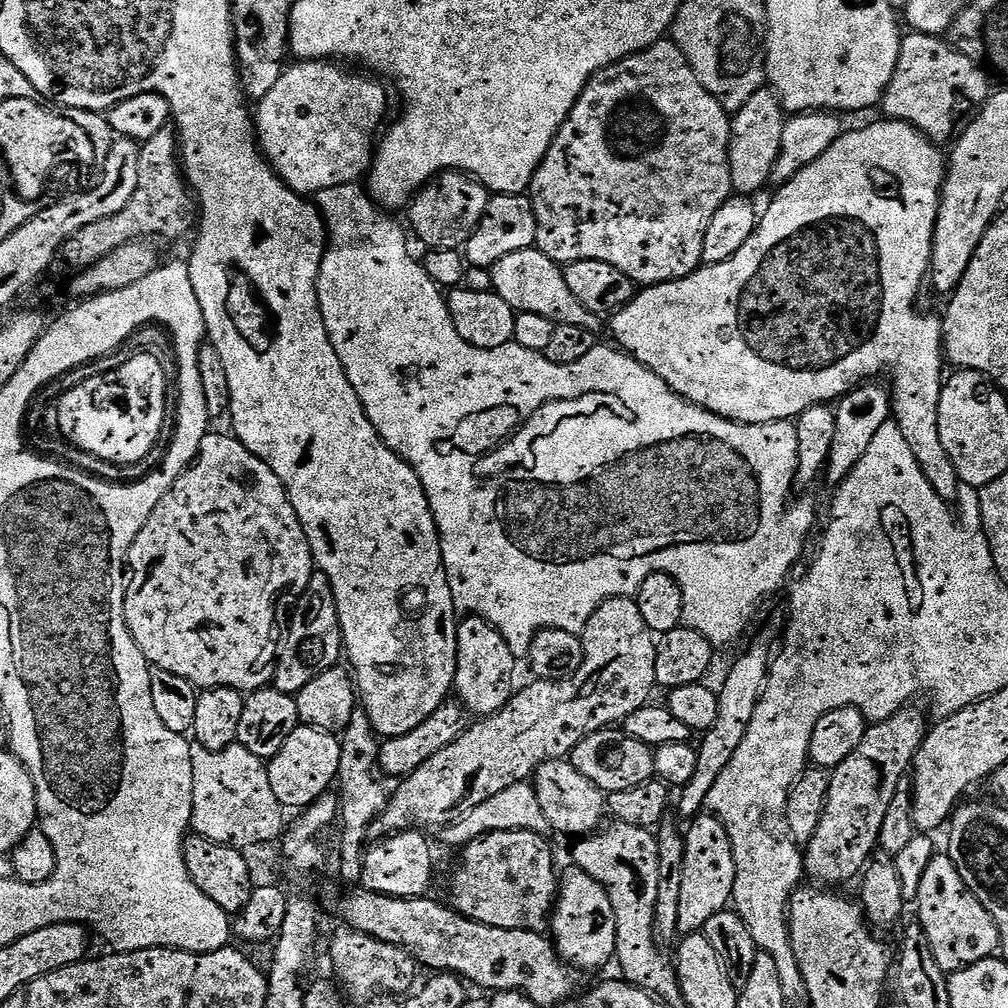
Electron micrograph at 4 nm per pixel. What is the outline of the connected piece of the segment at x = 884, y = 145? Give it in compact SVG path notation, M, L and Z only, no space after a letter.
M880 118L877 124L868 124L865 128L856 128L853 132L845 131L834 142L834 146L830 146L830 150L826 150L826 154L822 154L822 158L818 158L814 162L810 162L810 166L806 166L806 170L802 170L793 178L789 184L779 185L776 197L772 200L772 205L768 209L763 209L762 215L759 217L754 234L746 242L746 246L742 246L742 250L738 250L738 254L734 254L734 258L730 258L726 262L718 262L717 264L709 264L697 268L694 274L690 274L681 280L674 282L666 282L665 284L654 284L645 287L643 290L637 291L636 297L621 312L615 313L611 317L612 332L616 335L615 343L619 345L628 355L633 356L639 364L646 365L654 374L658 374L663 380L672 387L683 400L688 400L692 404L696 404L699 408L705 408L708 412L718 414L723 420L737 420L740 424L769 424L775 420L792 420L797 416L801 416L807 408L815 404L828 404L829 402L839 401L840 397L847 395L854 388L859 388L861 384L871 381L879 372L892 372L892 384L890 383L890 395L893 405L898 406L894 412L895 423L899 424L902 434L906 438L906 442L910 446L910 450L914 450L914 454L918 458L918 462L922 466L922 470L926 474L926 478L930 482L930 486L934 486L934 490L938 494L938 498L949 502L959 501L962 496L962 485L958 474L954 470L954 462L950 458L950 454L946 454L946 446L942 446L942 434L936 432L936 409L938 398L944 394L944 385L946 383L946 353L944 350L944 325L941 317L923 316L916 309L916 299L920 296L920 287L925 287L926 281L930 276L932 267L932 239L936 236L936 219L940 214L940 192L944 189L944 179L946 177L946 156L944 156L939 147L933 144L915 124L907 124L901 120L890 120Z

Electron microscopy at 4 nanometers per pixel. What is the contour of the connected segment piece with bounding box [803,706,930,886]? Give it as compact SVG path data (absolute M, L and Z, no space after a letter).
M916 706L903 708L898 714L869 726L862 738L862 746L858 746L846 762L831 769L822 822L818 822L814 838L810 838L803 849L804 874L813 885L836 886L832 884L855 881L868 867L880 843L886 809L890 807L901 780L905 779L907 772L904 771L913 767L916 751L928 735L929 727L930 720Z

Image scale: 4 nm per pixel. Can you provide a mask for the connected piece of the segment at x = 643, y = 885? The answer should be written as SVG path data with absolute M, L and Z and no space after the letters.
M612 822L603 830L577 839L572 848L572 861L594 882L607 888L610 906L616 915L615 963L620 963L623 979L636 988L651 992L665 1005L683 1005L684 995L680 992L680 982L671 955L656 942L654 930L654 910L658 906L658 842L655 831L642 826L626 826Z

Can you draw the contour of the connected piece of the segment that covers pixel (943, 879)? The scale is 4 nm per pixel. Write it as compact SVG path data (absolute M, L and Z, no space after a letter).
M938 854L930 866L926 866L926 874L922 874L922 886L914 900L920 903L918 923L926 930L934 958L944 973L957 972L974 962L982 962L997 955L1000 947L998 926L994 918L990 918L986 906L982 906L966 882L962 882L962 874L958 874L948 855Z

